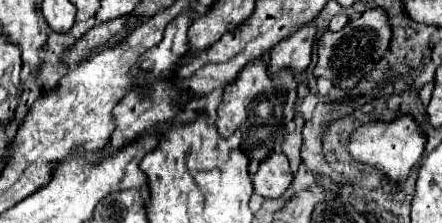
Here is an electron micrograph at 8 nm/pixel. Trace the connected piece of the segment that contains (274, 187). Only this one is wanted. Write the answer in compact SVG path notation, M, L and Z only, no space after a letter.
M281 152L281 154L267 156L259 164L253 176L253 186L255 186L255 192L265 198L279 198L289 188L291 180L293 180L293 174L289 168L289 160Z

